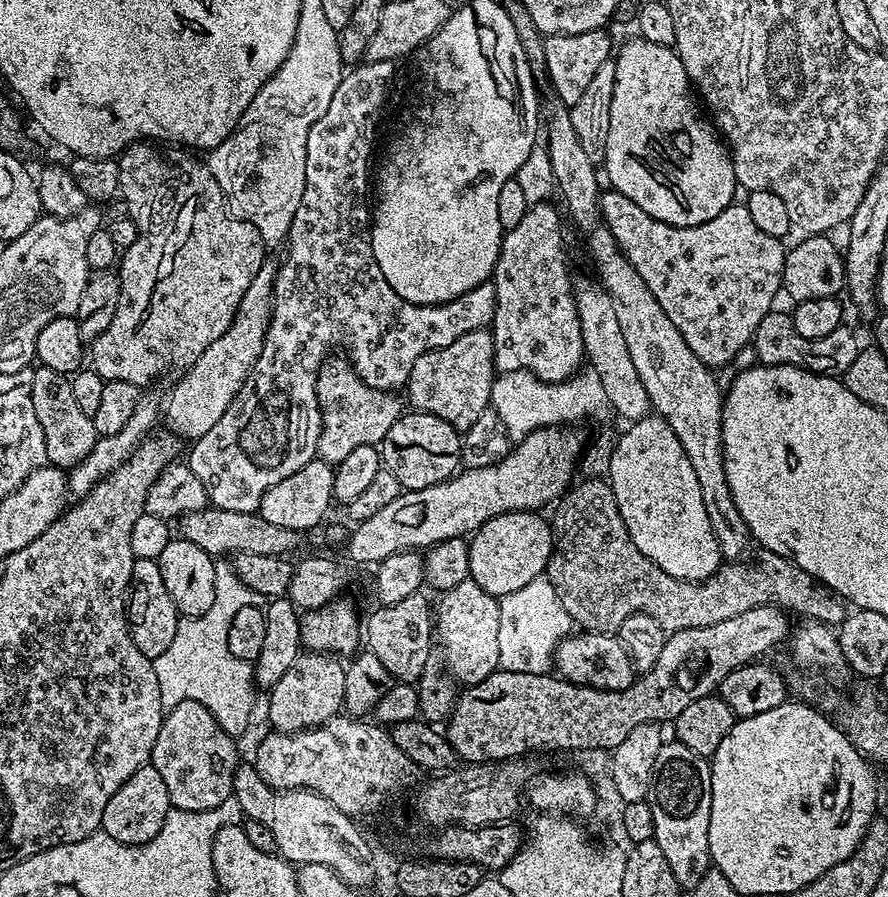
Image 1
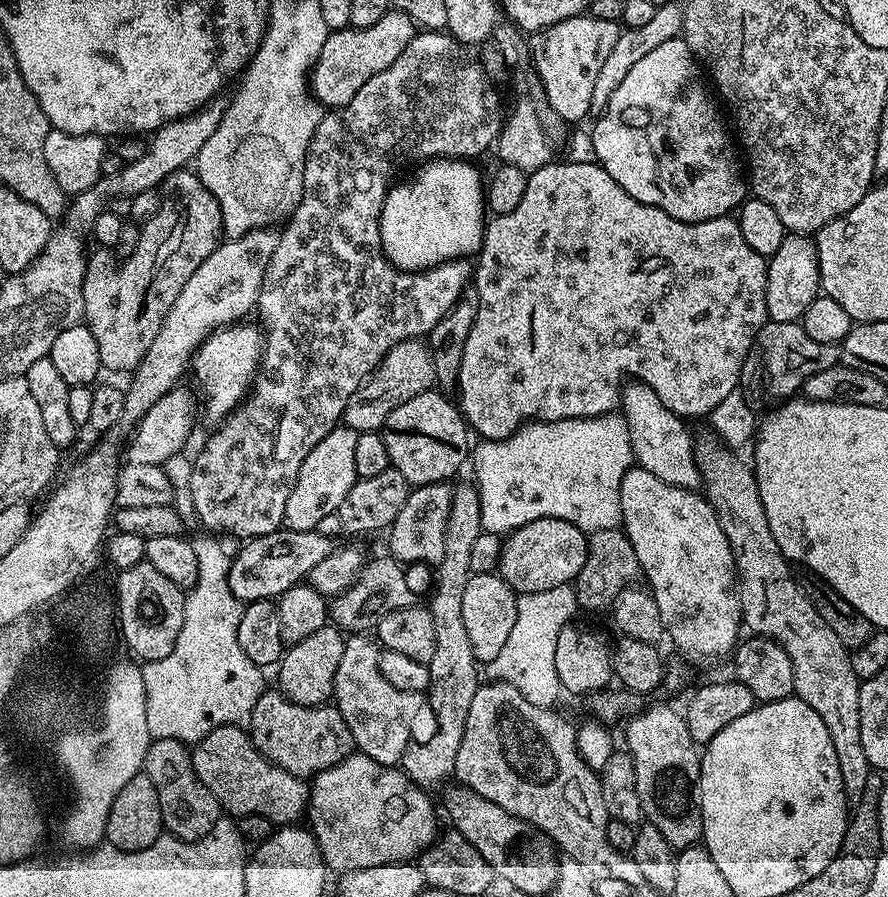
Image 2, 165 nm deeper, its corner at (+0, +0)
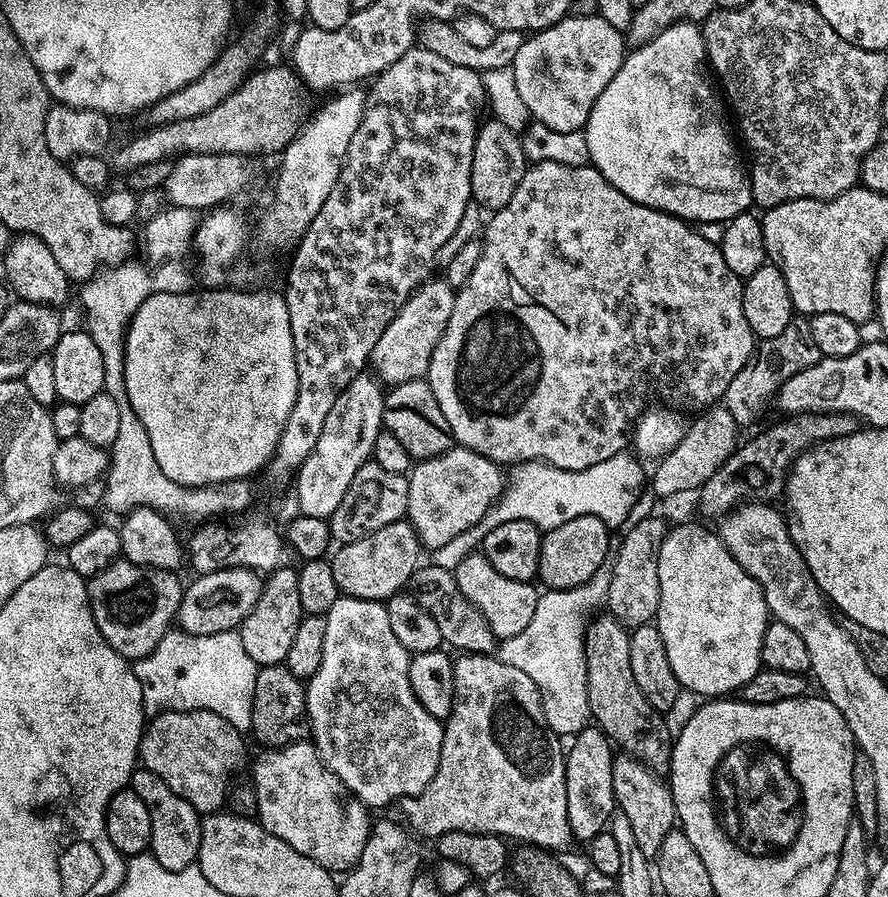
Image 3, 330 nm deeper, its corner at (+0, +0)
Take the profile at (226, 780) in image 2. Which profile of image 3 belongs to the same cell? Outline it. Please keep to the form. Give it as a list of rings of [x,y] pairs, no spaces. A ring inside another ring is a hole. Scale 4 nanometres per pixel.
[[[210,710],[162,712],[147,721],[139,759],[143,767],[158,774],[174,794],[186,798],[197,812],[216,814],[225,807],[234,784],[232,779],[244,764],[244,740],[226,718]]]

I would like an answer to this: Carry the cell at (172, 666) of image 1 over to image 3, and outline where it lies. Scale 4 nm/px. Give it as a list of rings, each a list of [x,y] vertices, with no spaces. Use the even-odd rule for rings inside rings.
[[[170,630],[150,655],[135,661],[134,667],[142,686],[145,717],[159,716],[162,712],[210,710],[226,718],[241,734],[251,733],[258,666],[246,654],[239,631],[194,634]]]

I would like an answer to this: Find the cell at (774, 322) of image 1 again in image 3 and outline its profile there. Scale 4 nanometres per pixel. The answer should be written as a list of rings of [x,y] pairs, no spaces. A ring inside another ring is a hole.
[[[794,316],[782,334],[774,334],[774,338],[766,338],[757,343],[746,366],[742,366],[742,370],[734,374],[734,382],[726,386],[722,404],[728,408],[738,425],[752,424],[767,410],[768,400],[779,393],[787,380],[816,364],[821,358],[818,346],[814,346],[814,334],[810,333],[808,320]]]

